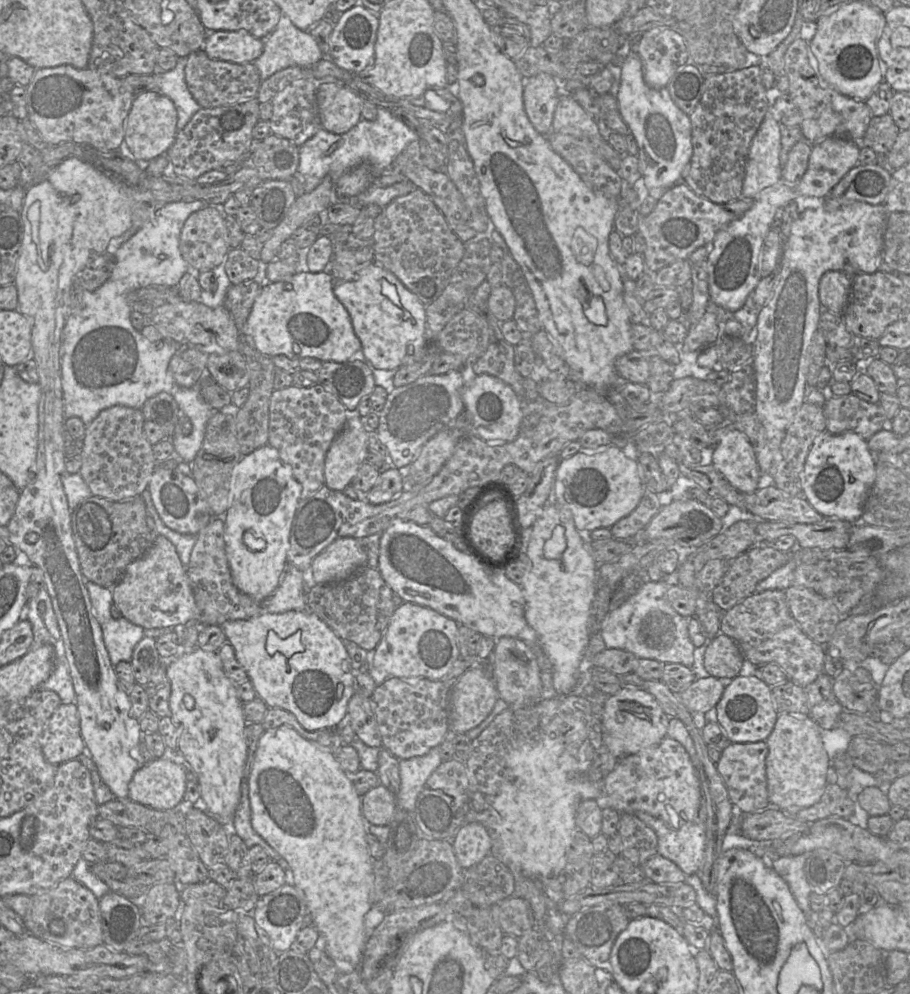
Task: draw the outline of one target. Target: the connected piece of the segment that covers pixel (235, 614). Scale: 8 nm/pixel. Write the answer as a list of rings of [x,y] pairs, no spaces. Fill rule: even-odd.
[[[213,517],[209,524],[196,534],[196,543],[192,549],[186,571],[197,607],[196,622],[191,624],[221,626],[226,621],[250,619],[266,613],[262,611],[261,602],[263,601],[255,601],[249,595],[242,593],[233,582],[225,552],[223,517]]]

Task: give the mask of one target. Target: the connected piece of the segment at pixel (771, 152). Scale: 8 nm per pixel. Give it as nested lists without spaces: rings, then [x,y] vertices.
[[[770,105],[750,147],[741,198],[755,199],[762,191],[782,181],[780,164],[781,138],[778,112]]]

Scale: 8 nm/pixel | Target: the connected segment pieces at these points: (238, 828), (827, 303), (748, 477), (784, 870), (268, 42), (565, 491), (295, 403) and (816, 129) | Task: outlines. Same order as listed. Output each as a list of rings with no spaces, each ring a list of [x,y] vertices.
[[[242,779],[241,799],[233,816],[232,831],[245,842],[248,848],[258,845],[264,849],[270,860],[276,862],[283,870],[289,868],[285,859],[283,859],[252,827],[248,780]]]
[[[827,271],[819,282],[822,307],[834,314],[842,314],[850,296],[851,281],[843,271]]]
[[[735,428],[723,433],[712,453],[712,465],[741,494],[761,487],[761,471],[753,444]]]
[[[808,853],[791,856],[774,856],[772,860],[773,869],[788,884],[809,925],[813,913],[809,903],[809,896],[813,889],[808,882],[805,872],[807,855]]]
[[[283,14],[276,28],[262,41],[263,52],[252,62],[262,81],[291,66],[309,69],[324,58],[311,33],[298,29]]]
[[[609,445],[600,453],[589,455],[580,451],[568,459],[560,459],[553,486],[553,500],[572,513],[579,532],[591,532],[597,528],[611,528],[628,516],[638,506],[643,492],[637,461],[619,448]]]
[[[320,383],[312,387],[290,387],[274,390],[270,398],[270,419],[268,444],[279,452],[283,462],[288,464],[294,477],[302,486],[301,499],[315,494],[325,485],[324,467],[327,452],[344,430],[350,414],[339,399],[327,391]]]
[[[801,37],[789,45],[784,59],[785,74],[789,79],[788,93],[801,113],[800,129],[805,140],[812,145],[827,137],[843,137],[861,143],[872,118],[865,102],[841,94],[823,83],[809,42]]]

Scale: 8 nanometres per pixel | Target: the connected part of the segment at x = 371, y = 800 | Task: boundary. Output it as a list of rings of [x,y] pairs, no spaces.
[[[381,783],[361,797],[362,814],[369,824],[390,824],[395,811],[395,795]]]

